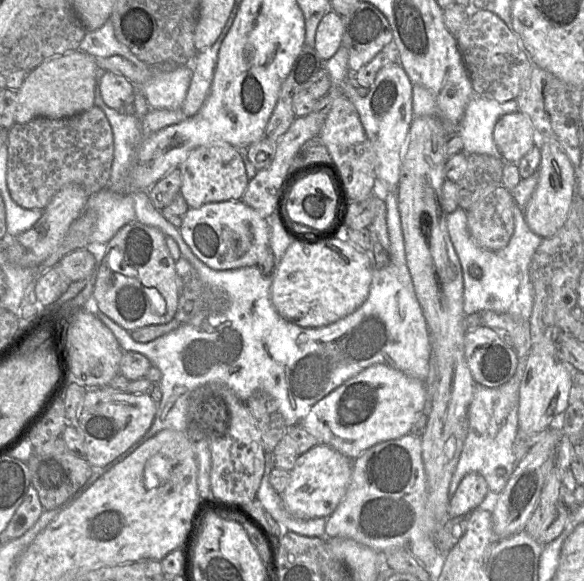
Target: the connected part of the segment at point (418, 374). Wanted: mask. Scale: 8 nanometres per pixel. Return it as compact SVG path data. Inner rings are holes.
M389 191L384 202L390 240L390 263L384 268L374 267L368 297L359 308L322 327L301 327L282 318L271 301L271 278L265 277L257 266L215 270L197 258L183 242L176 242L171 236L165 236L172 258L176 262L182 257L188 260L201 281L208 287L211 312L199 313L177 329L146 343L136 342L129 331L102 312L96 315L115 335L123 351L143 354L162 374L160 381L162 398L157 405L157 412L151 427L142 438L117 459L108 463L107 471L126 459L160 431L165 429L186 431L188 429L188 410L193 393L200 387L209 384L217 383L228 387L242 401L247 401L257 391L268 394L277 403L287 426L290 426L300 423L317 402L372 365L385 364L411 377L425 381L434 352L430 331L417 300L406 262L396 191Z

